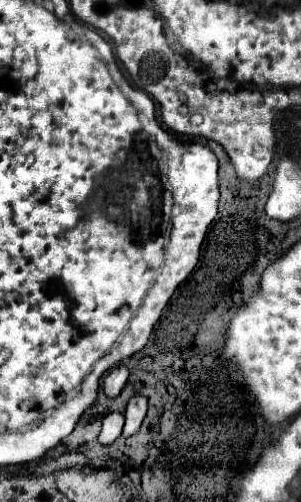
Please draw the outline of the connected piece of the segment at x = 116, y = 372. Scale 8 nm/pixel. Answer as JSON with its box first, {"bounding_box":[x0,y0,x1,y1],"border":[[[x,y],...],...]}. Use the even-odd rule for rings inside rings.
{"bounding_box":[104,366,128,398],"border":[[[124,366],[120,368],[114,368],[106,378],[104,378],[104,394],[108,398],[116,398],[120,394],[120,390],[124,388],[128,380],[128,370]]]}

